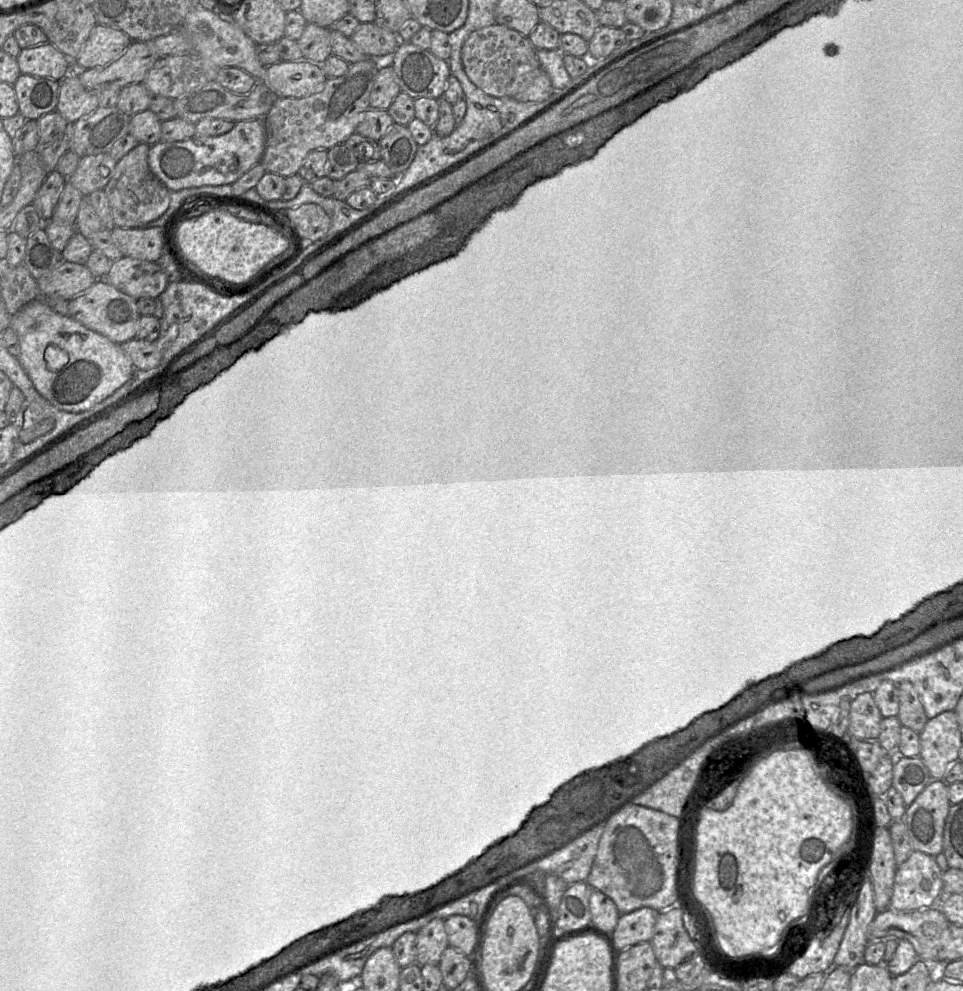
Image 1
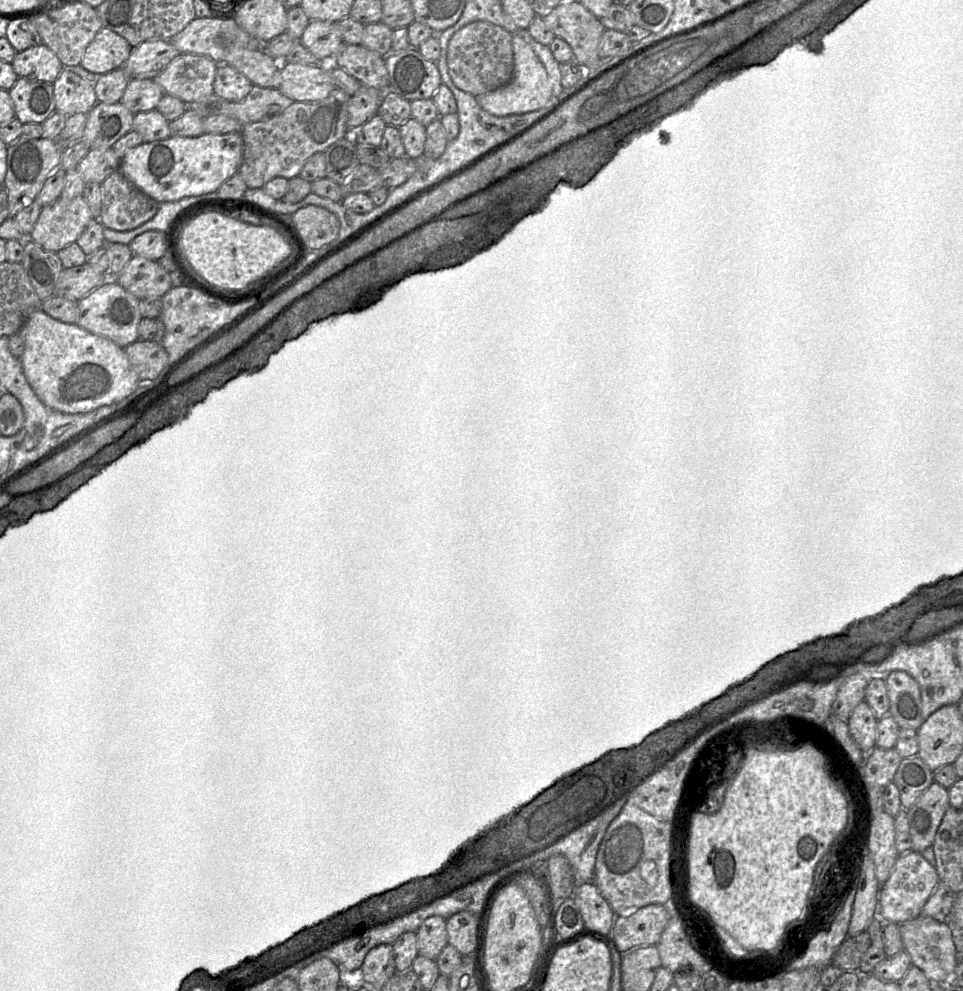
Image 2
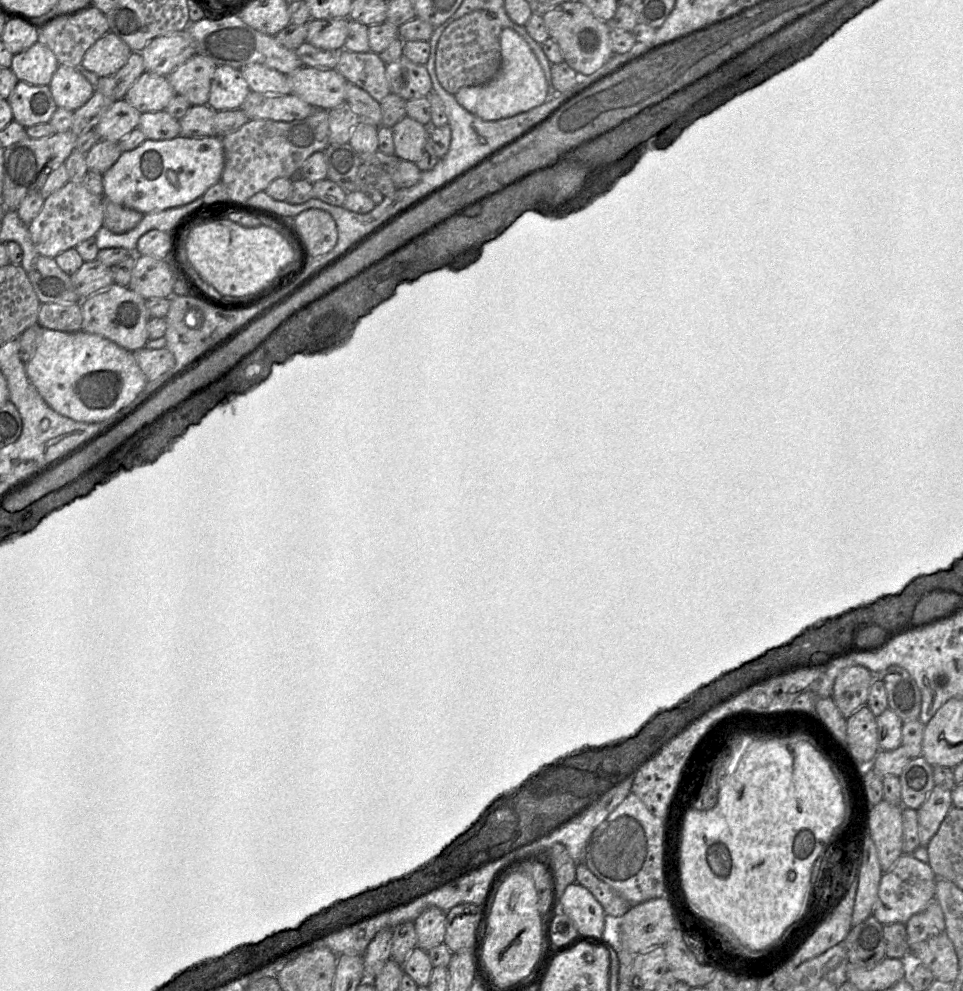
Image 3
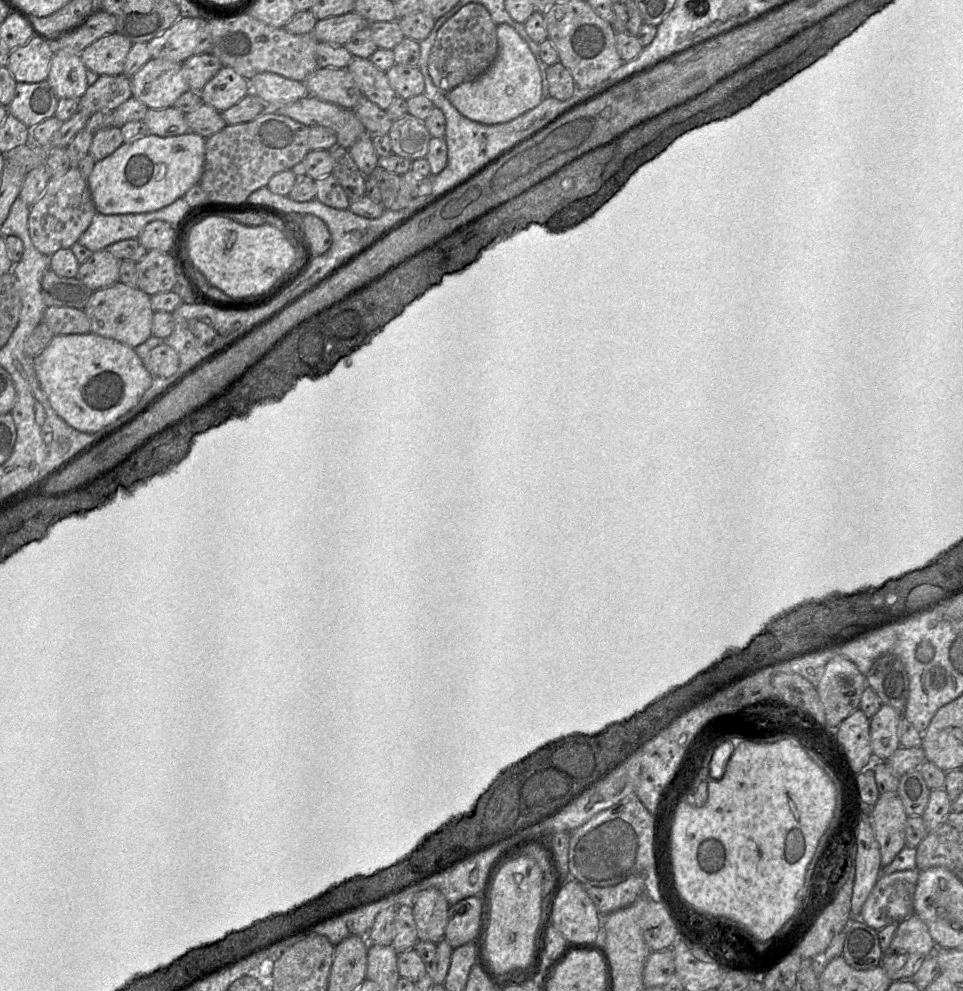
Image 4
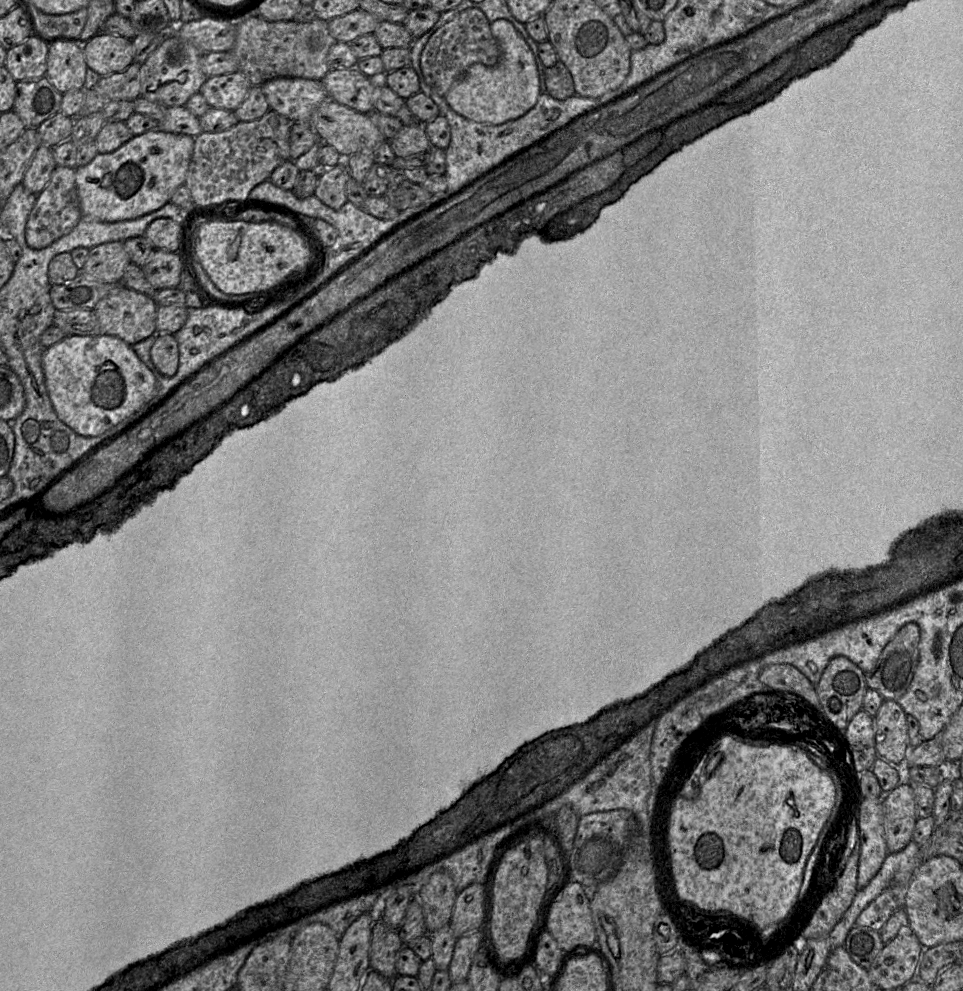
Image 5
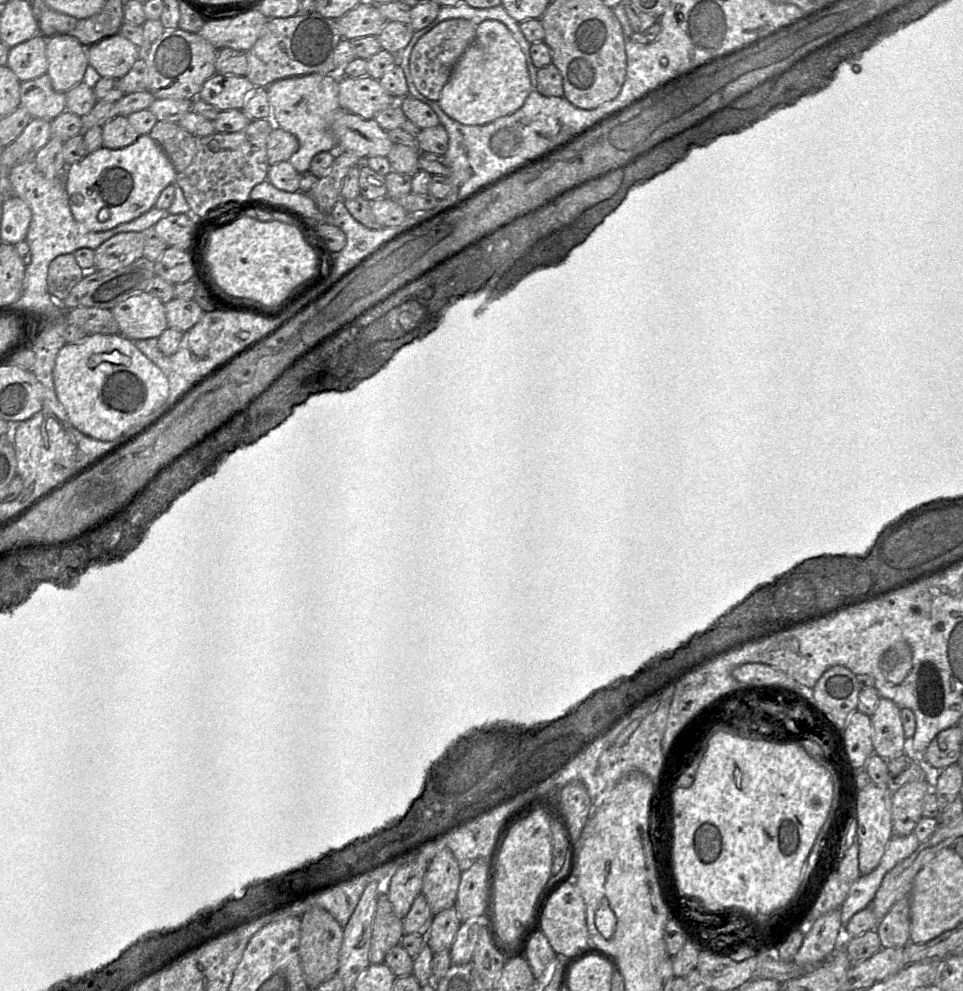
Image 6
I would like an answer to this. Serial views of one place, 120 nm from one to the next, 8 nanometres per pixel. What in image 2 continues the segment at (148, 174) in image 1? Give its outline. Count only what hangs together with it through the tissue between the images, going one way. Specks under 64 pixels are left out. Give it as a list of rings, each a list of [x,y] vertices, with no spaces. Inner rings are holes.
[[[120,166],[102,183],[102,207],[99,221],[104,228],[115,231],[133,230],[151,220],[157,214],[159,207],[158,201],[125,178]]]

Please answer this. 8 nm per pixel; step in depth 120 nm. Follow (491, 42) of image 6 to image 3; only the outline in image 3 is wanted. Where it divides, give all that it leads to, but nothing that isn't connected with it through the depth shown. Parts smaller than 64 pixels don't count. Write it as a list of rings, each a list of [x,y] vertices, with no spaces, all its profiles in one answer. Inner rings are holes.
[[[503,28],[500,35],[502,63],[487,83],[463,87],[455,94],[456,101],[483,120],[499,120],[528,111],[546,101],[548,86],[544,72],[528,43],[514,30]]]

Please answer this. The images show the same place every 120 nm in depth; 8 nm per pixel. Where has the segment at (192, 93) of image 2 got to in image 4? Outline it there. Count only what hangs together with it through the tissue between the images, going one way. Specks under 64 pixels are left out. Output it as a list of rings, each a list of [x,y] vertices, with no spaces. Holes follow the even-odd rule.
[[[211,53],[198,54],[182,63],[182,76],[191,91],[201,92],[222,67],[220,60]]]

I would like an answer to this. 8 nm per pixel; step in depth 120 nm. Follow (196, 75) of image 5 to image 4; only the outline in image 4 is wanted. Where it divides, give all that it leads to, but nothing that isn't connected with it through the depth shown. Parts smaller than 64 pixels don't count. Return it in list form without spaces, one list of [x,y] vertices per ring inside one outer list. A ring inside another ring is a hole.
[[[151,58],[131,77],[132,97],[149,109],[173,107],[176,100],[190,90],[182,76],[182,63]]]

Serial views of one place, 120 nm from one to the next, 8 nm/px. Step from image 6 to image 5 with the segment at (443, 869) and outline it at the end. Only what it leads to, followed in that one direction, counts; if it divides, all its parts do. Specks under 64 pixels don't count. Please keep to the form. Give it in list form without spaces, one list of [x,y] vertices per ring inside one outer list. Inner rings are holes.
[[[434,872],[421,888],[421,903],[426,931],[432,934],[449,925],[458,890],[447,872]]]

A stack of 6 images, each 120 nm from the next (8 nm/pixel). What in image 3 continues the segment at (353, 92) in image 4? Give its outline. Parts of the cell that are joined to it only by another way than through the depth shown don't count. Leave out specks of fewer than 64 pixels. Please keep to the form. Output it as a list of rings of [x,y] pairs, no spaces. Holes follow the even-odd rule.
[[[302,66],[287,76],[291,93],[315,109],[329,111],[346,103],[346,79],[336,69]]]

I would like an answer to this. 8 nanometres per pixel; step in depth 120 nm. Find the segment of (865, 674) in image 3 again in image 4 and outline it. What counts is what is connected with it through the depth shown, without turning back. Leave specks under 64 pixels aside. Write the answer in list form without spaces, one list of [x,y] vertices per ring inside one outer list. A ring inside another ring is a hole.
[[[834,657],[831,659],[816,687],[817,693],[825,710],[826,724],[836,729],[851,713],[860,709],[860,701],[867,687],[865,675],[849,659]]]

